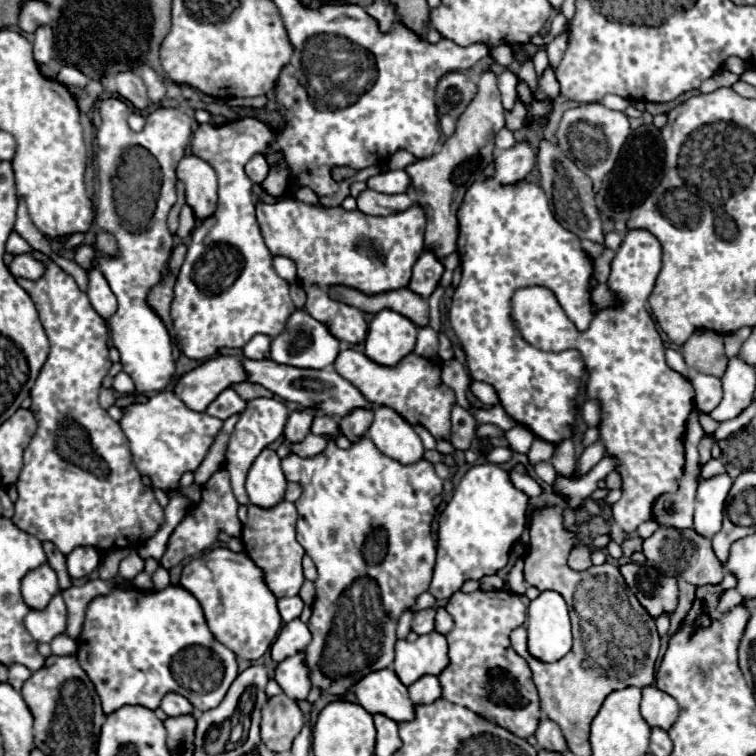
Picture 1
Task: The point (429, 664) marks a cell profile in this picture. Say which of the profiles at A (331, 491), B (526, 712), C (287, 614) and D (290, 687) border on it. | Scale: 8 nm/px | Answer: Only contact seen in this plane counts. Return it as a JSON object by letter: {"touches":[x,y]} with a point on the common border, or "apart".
{"A":{"touches":[393,653]},"B":{"touches":[448,655]},"C":"apart","D":"apart"}

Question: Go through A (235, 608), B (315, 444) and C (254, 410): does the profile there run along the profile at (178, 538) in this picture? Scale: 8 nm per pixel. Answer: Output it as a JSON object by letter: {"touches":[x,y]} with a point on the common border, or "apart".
{"A":{"touches":[201,553]},"B":"apart","C":{"touches":[231,486]}}

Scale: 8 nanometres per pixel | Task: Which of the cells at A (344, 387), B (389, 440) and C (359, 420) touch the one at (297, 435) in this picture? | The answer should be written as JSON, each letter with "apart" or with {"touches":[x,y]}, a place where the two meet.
{"A":{"touches":[310,407]},"B":"apart","C":"apart"}

